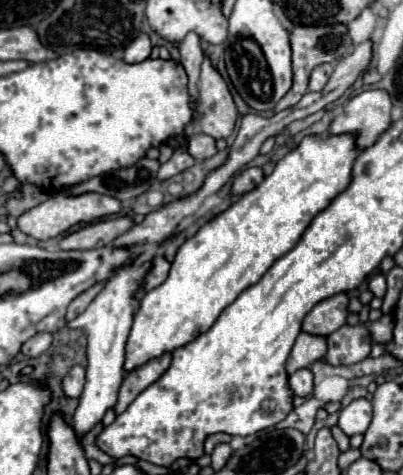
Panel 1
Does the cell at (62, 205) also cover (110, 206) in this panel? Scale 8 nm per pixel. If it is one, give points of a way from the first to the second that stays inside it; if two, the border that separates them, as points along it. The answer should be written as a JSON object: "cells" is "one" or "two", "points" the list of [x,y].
{"cells":"one","points":[[84,208]]}

